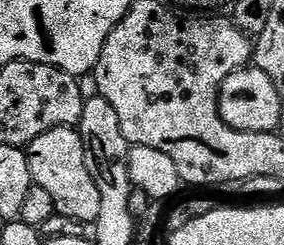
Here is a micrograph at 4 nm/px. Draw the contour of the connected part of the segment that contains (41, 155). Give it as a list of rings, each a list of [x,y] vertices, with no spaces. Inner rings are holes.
[[[77,127],[48,130],[48,134],[40,134],[40,138],[27,144],[24,151],[28,158],[31,181],[44,186],[52,202],[56,202],[57,215],[67,216],[87,226],[93,225],[100,214],[100,190],[96,190],[96,182],[92,182],[92,174],[88,174],[88,162],[84,158],[84,142]]]

